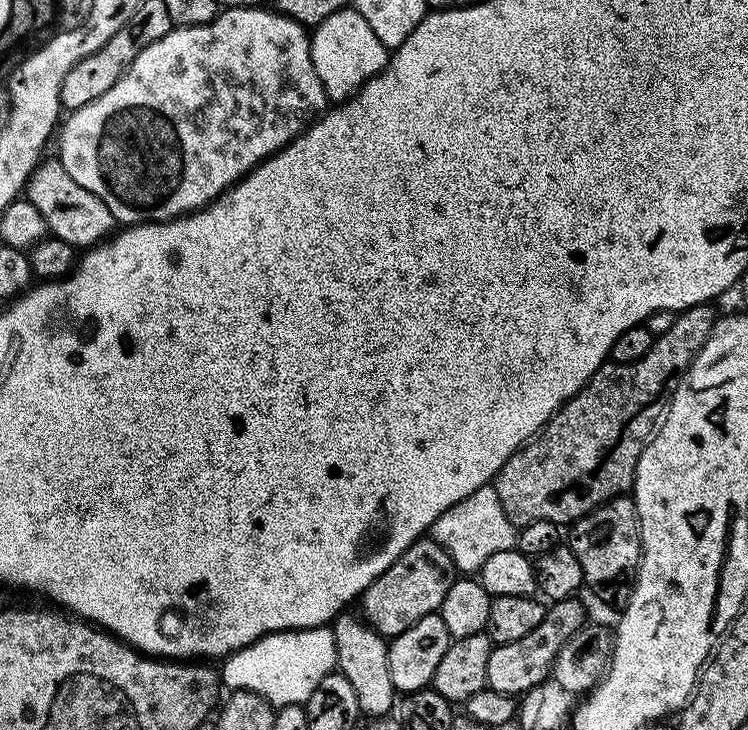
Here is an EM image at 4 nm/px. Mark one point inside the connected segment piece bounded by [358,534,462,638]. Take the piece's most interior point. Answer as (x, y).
(422, 579)

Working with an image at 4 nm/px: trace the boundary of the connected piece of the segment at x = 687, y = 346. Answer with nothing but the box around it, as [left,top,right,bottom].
[498,303,718,522]

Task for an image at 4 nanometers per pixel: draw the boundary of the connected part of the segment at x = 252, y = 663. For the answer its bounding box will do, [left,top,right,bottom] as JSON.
[238,630,344,698]

